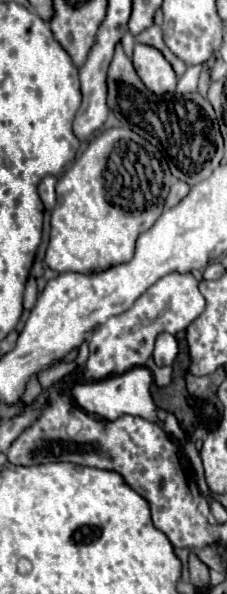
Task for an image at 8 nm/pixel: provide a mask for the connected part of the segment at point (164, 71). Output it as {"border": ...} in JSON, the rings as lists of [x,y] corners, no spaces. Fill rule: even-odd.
{"border":[[[136,44],[132,64],[152,94],[168,94],[176,90],[176,74],[168,60],[152,46]]]}

